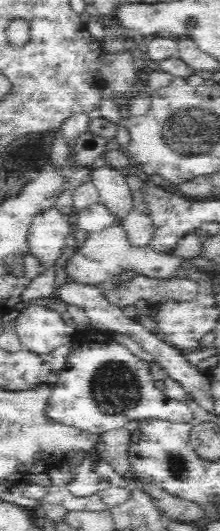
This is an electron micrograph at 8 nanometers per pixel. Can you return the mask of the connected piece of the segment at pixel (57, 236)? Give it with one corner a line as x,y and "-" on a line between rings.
54,204
34,218
30,230
30,254
36,256
36,260
46,262
46,270
52,268
52,264
62,254
62,248
66,246
68,234
72,234
68,214

